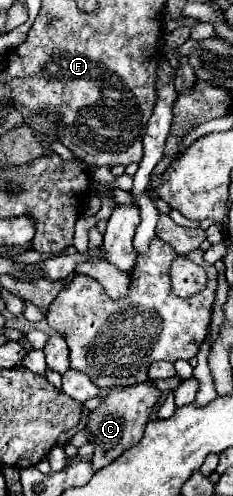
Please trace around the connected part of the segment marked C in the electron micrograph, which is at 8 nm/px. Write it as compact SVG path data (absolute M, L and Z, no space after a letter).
M142 382L136 386L126 386L126 388L112 388L100 402L100 406L96 406L90 414L88 414L88 422L84 424L84 428L88 430L88 442L94 444L94 454L92 454L92 468L100 470L106 464L114 462L124 450L136 446L144 434L144 426L150 420L152 408L156 406L156 402L162 398L162 392L150 382Z

